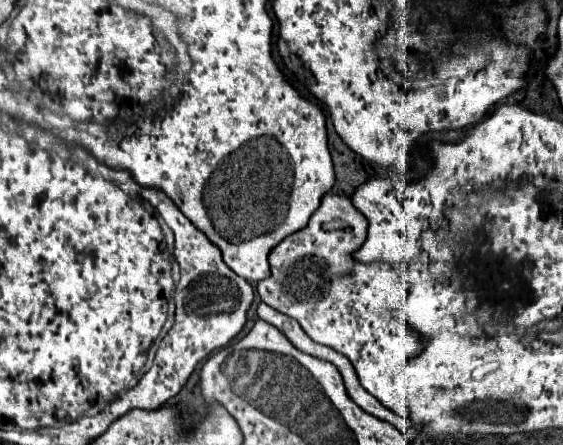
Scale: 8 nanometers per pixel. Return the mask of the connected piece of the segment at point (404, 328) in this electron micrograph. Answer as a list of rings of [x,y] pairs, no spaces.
[[[327,194],[321,206],[311,216],[309,224],[303,230],[287,236],[269,254],[271,276],[257,284],[257,292],[265,304],[273,306],[281,314],[295,318],[311,340],[347,356],[359,376],[361,386],[369,394],[373,394],[383,406],[389,406],[389,410],[395,410],[401,416],[409,416],[409,408],[403,402],[391,398],[387,390],[379,390],[379,376],[383,376],[389,362],[407,364],[411,358],[419,356],[425,338],[421,338],[421,334],[417,334],[409,326],[407,318],[399,312],[399,306],[407,296],[407,284],[401,278],[403,266],[391,266],[387,262],[361,264],[353,260],[353,252],[359,250],[361,244],[365,242],[365,232],[367,232],[367,218],[359,210],[355,210],[351,198]]]

